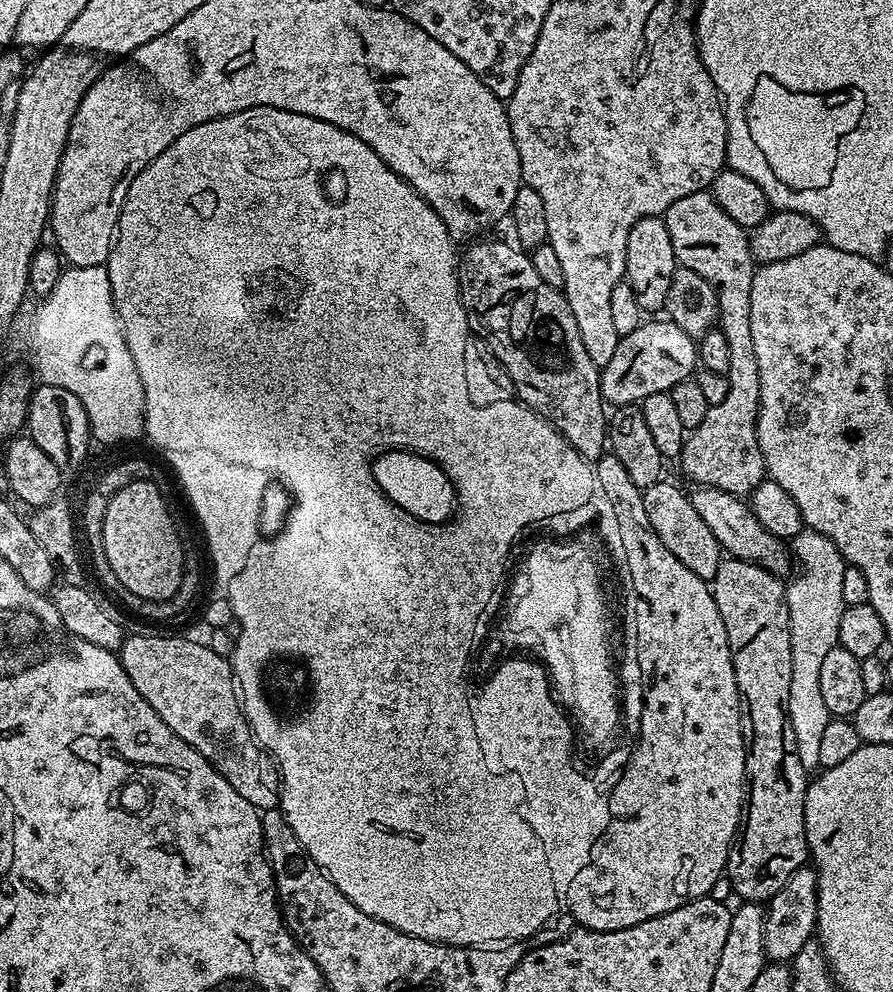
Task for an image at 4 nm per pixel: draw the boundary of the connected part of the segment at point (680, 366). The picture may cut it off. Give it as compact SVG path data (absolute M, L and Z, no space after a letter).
M652 318L649 322L641 322L634 334L626 334L618 342L618 350L606 362L600 374L600 394L609 405L619 406L622 404L639 405L650 394L671 393L673 386L678 382L689 379L698 368L698 344L686 330L672 323L667 318Z

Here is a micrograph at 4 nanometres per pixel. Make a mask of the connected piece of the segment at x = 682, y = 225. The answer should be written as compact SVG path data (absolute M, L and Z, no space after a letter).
M708 190L686 194L686 198L678 198L674 206L664 211L662 219L666 230L670 230L670 246L674 246L677 265L694 270L694 274L698 274L714 290L716 305L720 310L718 328L726 334L726 342L730 342L726 398L711 405L706 410L706 418L702 418L702 422L698 422L698 426L687 433L678 463L690 479L696 480L692 482L697 485L733 492L735 496L744 498L766 478L762 450L756 437L756 419L760 413L760 379L758 358L754 354L754 338L750 334L750 286L754 271L750 236L742 226L738 226L738 222L734 222L734 218L730 218L730 214L726 214L726 210L722 210L722 206L718 206L718 202Z

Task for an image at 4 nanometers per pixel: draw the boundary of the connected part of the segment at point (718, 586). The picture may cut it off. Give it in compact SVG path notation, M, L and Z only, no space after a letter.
M724 558L710 581L710 587L718 614L722 614L722 622L726 622L726 638L732 655L734 678L738 682L740 721L746 741L746 799L740 830L728 851L726 876L732 879L732 888L741 896L741 901L767 902L810 860L804 825L804 793L810 780L799 761L794 729L786 711L791 680L791 624L786 584L781 577L772 576L754 562Z

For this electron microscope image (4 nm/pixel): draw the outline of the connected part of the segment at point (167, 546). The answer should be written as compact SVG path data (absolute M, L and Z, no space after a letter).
M135 480L130 486L122 486L114 498L110 498L110 506L106 506L106 514L102 522L102 542L106 546L106 558L110 562L110 570L118 574L118 582L126 586L134 594L147 600L163 602L171 600L184 581L184 548L180 545L180 536L176 533L176 524L168 513L168 504L160 493L160 488L152 480Z

